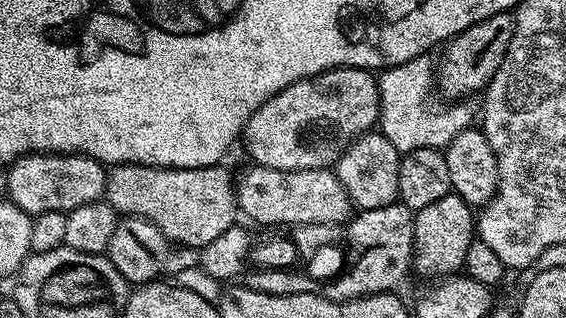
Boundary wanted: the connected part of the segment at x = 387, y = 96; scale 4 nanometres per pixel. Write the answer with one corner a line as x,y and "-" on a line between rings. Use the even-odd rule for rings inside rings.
420,54
415,60
407,60
398,66
390,66
380,71
377,78
379,92
379,132
401,154
409,154
419,148
435,148
441,150
448,146
451,139
459,136
459,132
470,129
473,118
465,104
449,104
436,106
429,99
435,90
435,66
429,54

